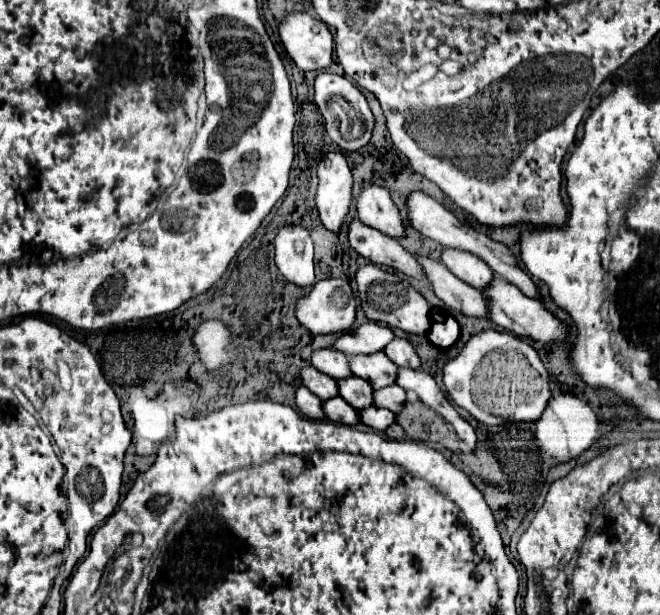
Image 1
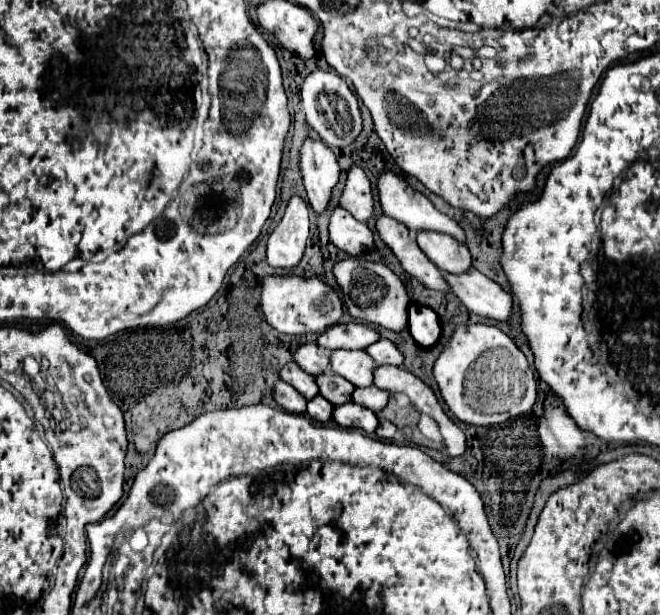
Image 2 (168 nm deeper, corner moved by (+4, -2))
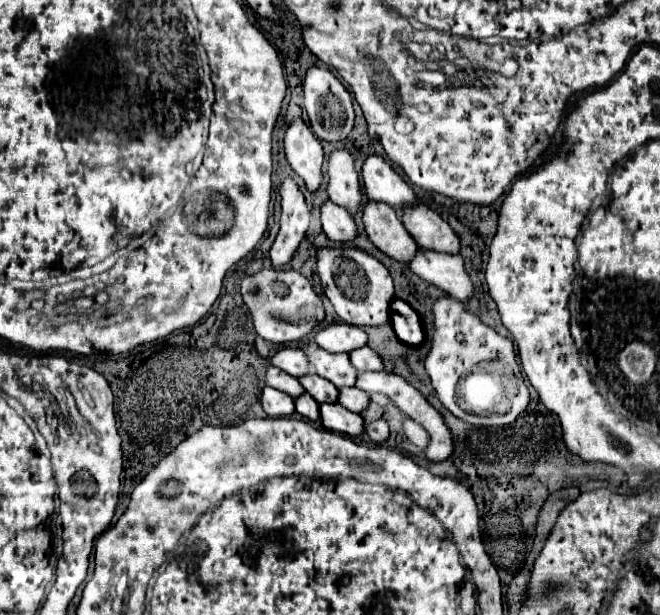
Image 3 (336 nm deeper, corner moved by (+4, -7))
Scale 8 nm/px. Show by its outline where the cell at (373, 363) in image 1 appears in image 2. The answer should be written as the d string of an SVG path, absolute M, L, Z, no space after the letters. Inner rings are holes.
M336 349L330 351L330 369L332 373L348 379L354 387L372 385L374 361L366 351L358 349Z

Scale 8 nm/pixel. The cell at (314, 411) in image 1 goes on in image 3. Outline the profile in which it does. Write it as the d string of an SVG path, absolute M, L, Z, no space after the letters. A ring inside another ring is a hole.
M270 386L262 388L260 402L268 416L290 416L296 410L292 396L288 396L286 392L280 392L276 388L270 388Z

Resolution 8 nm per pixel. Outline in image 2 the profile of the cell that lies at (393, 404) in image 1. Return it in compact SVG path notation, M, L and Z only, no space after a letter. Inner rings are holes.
M372 385L372 387L364 387L364 389L356 389L352 393L352 401L362 407L368 407L372 411L380 411L388 403L388 393Z

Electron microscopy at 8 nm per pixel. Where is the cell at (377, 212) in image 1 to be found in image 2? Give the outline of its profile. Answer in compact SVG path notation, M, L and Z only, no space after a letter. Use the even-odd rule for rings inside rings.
M352 165L346 173L348 177L342 189L340 207L350 211L358 221L368 221L372 217L372 185L362 167Z

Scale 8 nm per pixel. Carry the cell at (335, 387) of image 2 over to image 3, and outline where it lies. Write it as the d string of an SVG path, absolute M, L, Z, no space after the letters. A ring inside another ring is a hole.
M308 374L308 376L302 376L298 378L300 384L304 386L304 390L318 402L318 404L336 404L338 402L338 388L330 384L330 380L324 380L320 378L318 374Z

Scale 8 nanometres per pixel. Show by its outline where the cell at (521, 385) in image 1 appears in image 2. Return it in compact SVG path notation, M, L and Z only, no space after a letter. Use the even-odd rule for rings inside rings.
M458 325L434 363L434 377L450 411L470 425L504 423L510 417L530 411L536 401L536 381L524 353L494 325Z

